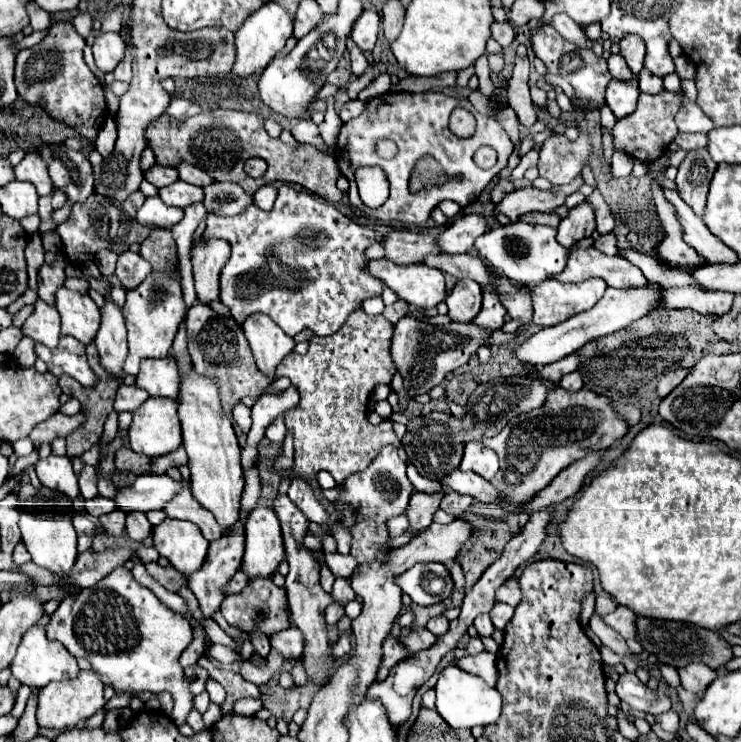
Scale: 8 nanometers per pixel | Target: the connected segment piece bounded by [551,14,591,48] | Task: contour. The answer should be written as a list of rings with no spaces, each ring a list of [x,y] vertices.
[[[555,14],[555,16],[551,18],[551,26],[553,26],[561,36],[565,36],[567,40],[571,40],[573,44],[579,44],[579,46],[583,46],[583,48],[591,48],[589,40],[587,40],[585,34],[581,32],[579,24],[577,24],[575,20],[571,20],[569,16],[565,16],[565,14]]]

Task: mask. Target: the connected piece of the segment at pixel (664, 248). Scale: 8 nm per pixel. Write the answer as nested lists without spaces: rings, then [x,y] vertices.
[[[651,180],[651,192],[653,192],[655,208],[657,208],[657,214],[661,218],[663,230],[665,230],[661,244],[653,250],[657,260],[661,264],[667,264],[669,268],[679,268],[679,270],[693,270],[693,268],[705,266],[707,260],[703,256],[699,256],[697,250],[691,248],[683,240],[683,232],[681,232],[681,224],[677,220],[675,206],[665,198],[663,190],[665,188],[657,180]]]

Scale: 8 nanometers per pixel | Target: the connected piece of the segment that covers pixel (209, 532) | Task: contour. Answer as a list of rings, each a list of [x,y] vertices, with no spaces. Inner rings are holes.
[[[181,480],[183,488],[173,496],[173,500],[169,500],[163,506],[163,512],[167,514],[167,518],[175,518],[175,520],[189,520],[195,522],[203,536],[207,540],[215,540],[223,536],[223,528],[219,528],[219,524],[215,522],[215,516],[211,516],[209,510],[205,510],[193,496],[189,490],[189,482]]]

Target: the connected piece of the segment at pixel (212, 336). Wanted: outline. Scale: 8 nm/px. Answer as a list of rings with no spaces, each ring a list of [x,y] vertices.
[[[195,304],[187,312],[187,338],[189,338],[189,352],[193,366],[199,374],[205,374],[213,380],[219,380],[221,388],[221,404],[227,414],[231,414],[233,406],[239,404],[243,396],[259,398],[271,382],[267,374],[263,374],[253,358],[253,352],[249,348],[249,342],[243,334],[243,328],[239,322],[227,316],[219,316],[213,312],[211,306],[207,304]]]

